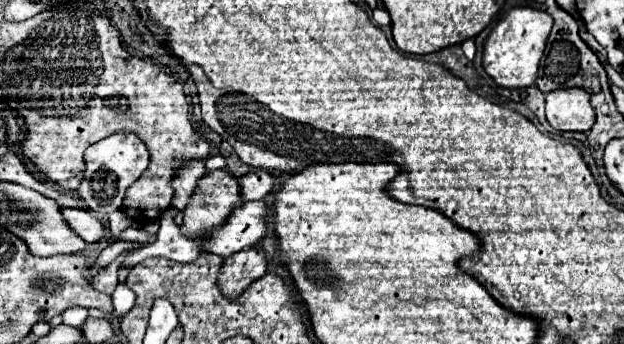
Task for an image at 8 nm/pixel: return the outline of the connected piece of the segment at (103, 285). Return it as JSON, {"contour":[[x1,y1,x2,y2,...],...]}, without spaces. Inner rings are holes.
{"contour":[[117,263,107,265,105,269,101,269,101,271,91,279,91,285,93,285,97,291,105,293,105,295,113,295,115,287,117,287,117,269,119,269]]}

